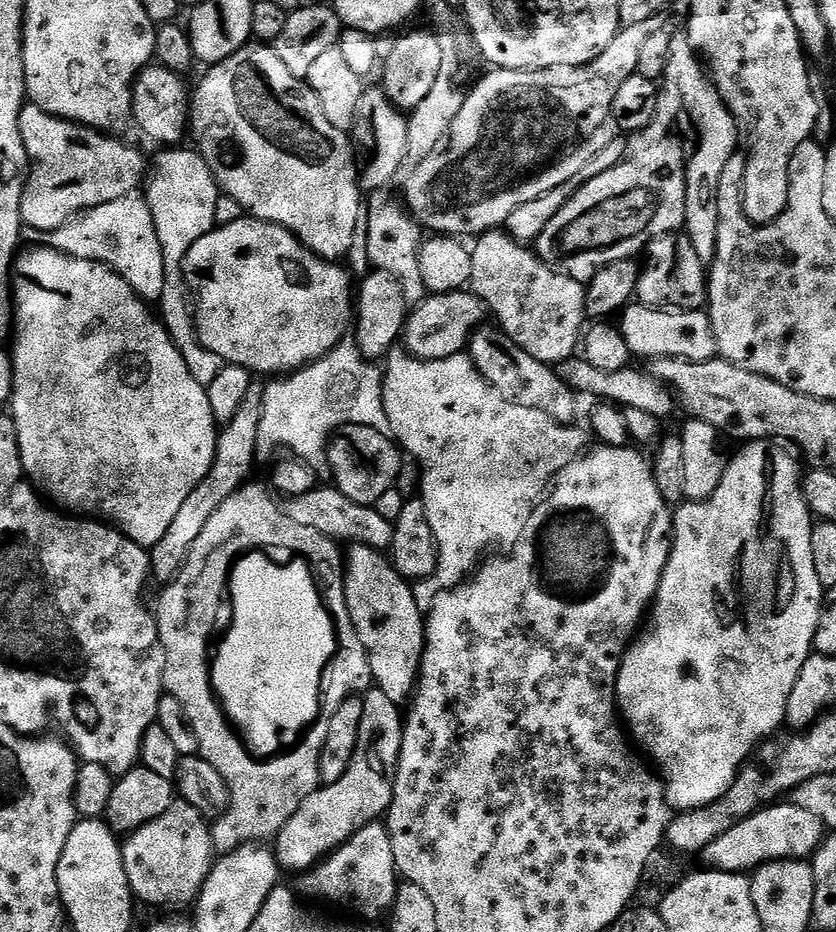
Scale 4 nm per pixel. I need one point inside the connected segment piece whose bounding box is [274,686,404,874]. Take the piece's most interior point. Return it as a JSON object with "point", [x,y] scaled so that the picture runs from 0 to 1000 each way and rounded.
{"point":[392,877]}

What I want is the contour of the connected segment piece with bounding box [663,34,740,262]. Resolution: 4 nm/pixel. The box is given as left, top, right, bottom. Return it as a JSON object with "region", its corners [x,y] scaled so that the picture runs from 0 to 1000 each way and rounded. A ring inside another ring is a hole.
{"region":[[[805,38],[801,45],[801,62],[797,67],[793,85],[804,89],[806,98],[813,102],[816,120],[823,123],[825,132],[833,136],[833,146],[837,151],[833,160],[827,160],[818,181],[821,182],[821,230],[817,248],[830,260],[830,269],[835,277],[844,281],[856,275],[859,268],[859,200],[872,183],[873,170],[882,166],[885,142],[880,137],[880,128],[866,113],[866,106],[859,101],[850,80],[844,76],[839,61],[822,38]]]}

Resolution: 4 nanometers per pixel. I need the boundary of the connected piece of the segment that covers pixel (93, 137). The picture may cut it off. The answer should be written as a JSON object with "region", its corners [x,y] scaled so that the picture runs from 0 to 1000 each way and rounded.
{"region":[[[30,111],[24,123],[26,152],[31,152],[31,161],[36,173],[33,198],[29,201],[24,229],[30,241],[36,246],[44,245],[49,251],[63,249],[80,236],[102,227],[105,223],[122,221],[127,217],[136,217],[136,212],[157,210],[173,196],[175,174],[172,167],[163,159],[138,150],[138,145],[118,137],[105,137],[100,133],[90,133],[86,129],[77,129],[72,124],[62,124],[45,113]]]}

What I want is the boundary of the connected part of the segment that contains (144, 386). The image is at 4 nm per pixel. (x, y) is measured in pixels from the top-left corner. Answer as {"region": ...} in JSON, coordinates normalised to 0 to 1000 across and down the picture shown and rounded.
{"region":[[[49,264],[49,266],[38,266],[25,269],[22,275],[22,296],[29,302],[22,305],[22,361],[24,356],[24,373],[13,374],[12,381],[17,388],[17,418],[14,420],[14,428],[12,430],[13,450],[19,453],[19,465],[22,466],[22,479],[24,480],[24,495],[29,501],[29,510],[36,516],[44,529],[49,533],[56,534],[68,546],[75,547],[81,552],[90,552],[97,556],[109,556],[121,560],[128,560],[130,563],[138,564],[148,575],[157,577],[161,584],[181,590],[187,583],[196,576],[199,568],[205,563],[206,558],[213,552],[213,546],[222,540],[222,533],[233,526],[237,517],[242,517],[242,513],[246,513],[246,509],[251,504],[251,500],[258,490],[258,469],[261,467],[261,456],[256,444],[251,440],[251,427],[249,426],[248,415],[238,412],[236,406],[227,401],[227,396],[222,393],[218,380],[211,374],[209,367],[205,365],[203,358],[196,352],[195,348],[185,338],[184,340],[177,336],[178,327],[164,318],[163,313],[154,305],[135,289],[133,285],[116,281],[114,279],[91,279],[86,275],[80,275],[77,270],[66,270],[63,266]]]}

